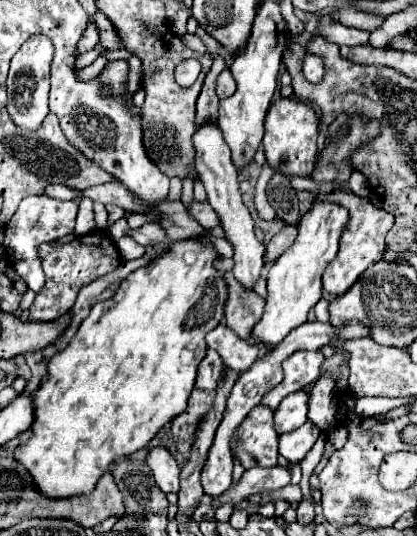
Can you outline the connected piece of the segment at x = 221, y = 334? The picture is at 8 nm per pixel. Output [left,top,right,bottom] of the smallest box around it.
[207,320,259,372]

